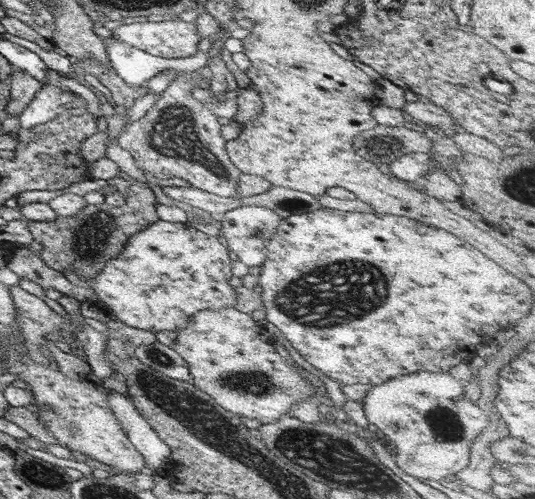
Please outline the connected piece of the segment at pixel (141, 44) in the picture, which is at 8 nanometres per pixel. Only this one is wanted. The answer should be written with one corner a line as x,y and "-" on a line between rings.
178,19
157,23
125,21
114,29
111,37
133,49
163,59
191,57
197,52
200,41
196,23

